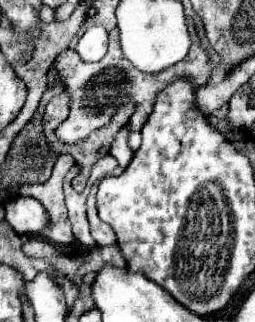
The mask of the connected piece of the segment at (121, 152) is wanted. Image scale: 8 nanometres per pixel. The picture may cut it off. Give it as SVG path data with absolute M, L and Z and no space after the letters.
M122 128L122 130L118 132L118 136L116 136L116 140L112 142L112 152L110 152L110 154L118 160L118 164L120 164L122 168L126 168L128 162L132 160L132 154L128 154L128 142L126 142L126 138L128 138L128 130Z

